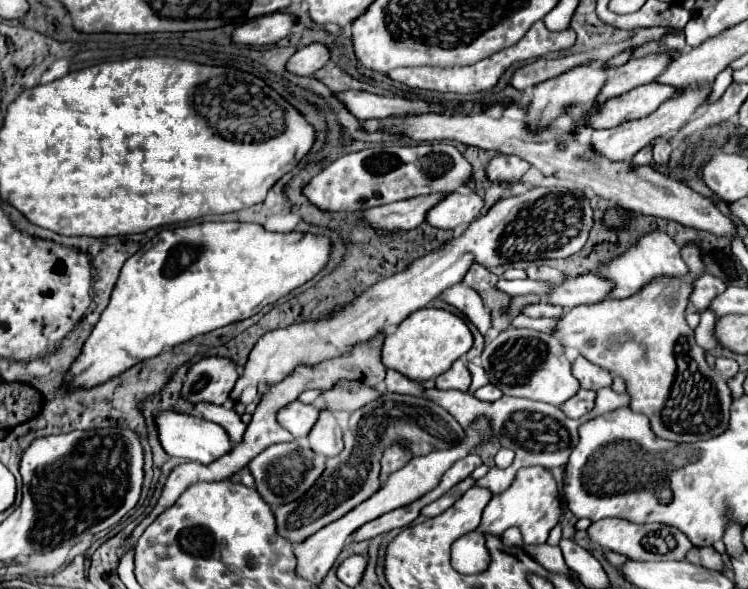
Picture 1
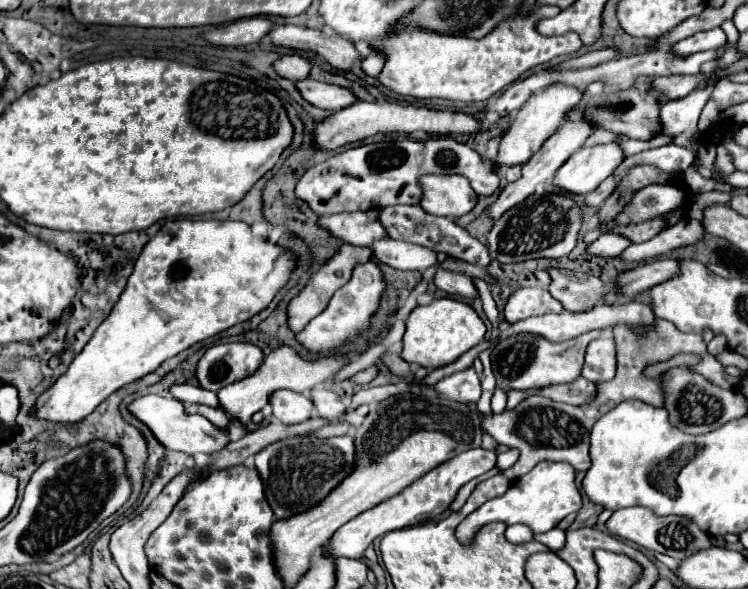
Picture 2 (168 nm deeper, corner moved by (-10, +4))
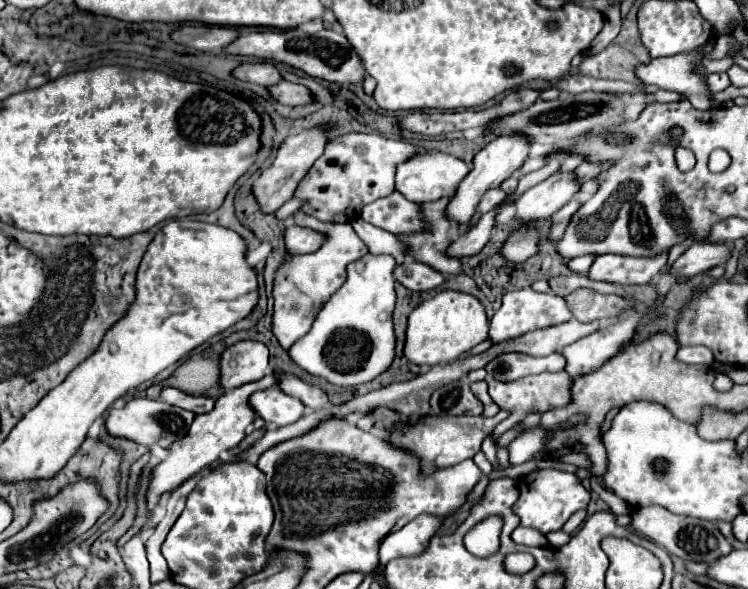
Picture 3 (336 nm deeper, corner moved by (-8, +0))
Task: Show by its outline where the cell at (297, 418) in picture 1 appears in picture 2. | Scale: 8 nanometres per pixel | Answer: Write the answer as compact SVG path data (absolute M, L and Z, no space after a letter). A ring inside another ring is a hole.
M278 390L270 398L274 416L284 424L302 424L310 420L314 414L314 404L308 396L292 392L292 390Z

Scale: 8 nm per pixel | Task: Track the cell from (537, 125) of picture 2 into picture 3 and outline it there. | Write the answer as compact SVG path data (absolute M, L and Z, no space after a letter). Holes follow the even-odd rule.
M500 136L496 140L492 140L484 150L480 150L474 158L474 168L470 170L470 174L462 180L462 184L458 184L458 192L454 192L452 200L446 206L446 218L450 222L458 222L458 224L470 224L478 202L482 200L482 196L486 194L486 190L490 188L498 188L508 176L512 176L514 170L518 170L524 160L528 158L528 150L530 144L526 138L522 136Z

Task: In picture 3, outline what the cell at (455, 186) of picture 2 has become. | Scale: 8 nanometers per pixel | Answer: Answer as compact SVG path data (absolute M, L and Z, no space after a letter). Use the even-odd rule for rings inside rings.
M426 150L426 152L418 152L418 156L412 156L410 160L398 164L396 168L396 190L402 192L408 200L420 204L420 202L432 202L438 200L442 196L452 198L458 184L462 182L462 178L468 174L468 166L446 152L438 152L438 150Z

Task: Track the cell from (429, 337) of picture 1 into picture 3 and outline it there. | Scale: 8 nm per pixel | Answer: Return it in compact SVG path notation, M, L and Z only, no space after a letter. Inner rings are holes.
M442 290L434 298L424 300L420 306L412 310L408 318L404 356L420 366L450 364L462 352L484 342L488 338L488 330L490 320L486 316L482 302L476 296L456 290Z

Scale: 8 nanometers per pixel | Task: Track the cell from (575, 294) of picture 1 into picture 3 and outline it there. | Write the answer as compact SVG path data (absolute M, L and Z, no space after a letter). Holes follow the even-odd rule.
M696 242L692 244L672 266L672 276L696 276L722 266L732 256L732 250L724 242Z

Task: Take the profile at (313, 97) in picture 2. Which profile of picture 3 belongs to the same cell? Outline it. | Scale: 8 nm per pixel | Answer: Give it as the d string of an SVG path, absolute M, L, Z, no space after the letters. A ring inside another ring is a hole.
M278 82L274 86L266 88L270 98L280 102L280 104L288 104L288 106L300 106L300 104L308 104L312 102L312 96L308 92L308 88L300 86L300 84L292 84L292 82Z

